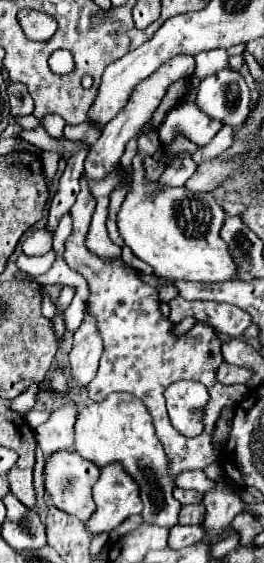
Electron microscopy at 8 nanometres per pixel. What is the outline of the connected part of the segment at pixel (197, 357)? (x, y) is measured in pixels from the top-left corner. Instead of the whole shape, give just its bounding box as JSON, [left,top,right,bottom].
[64,177,248,477]

